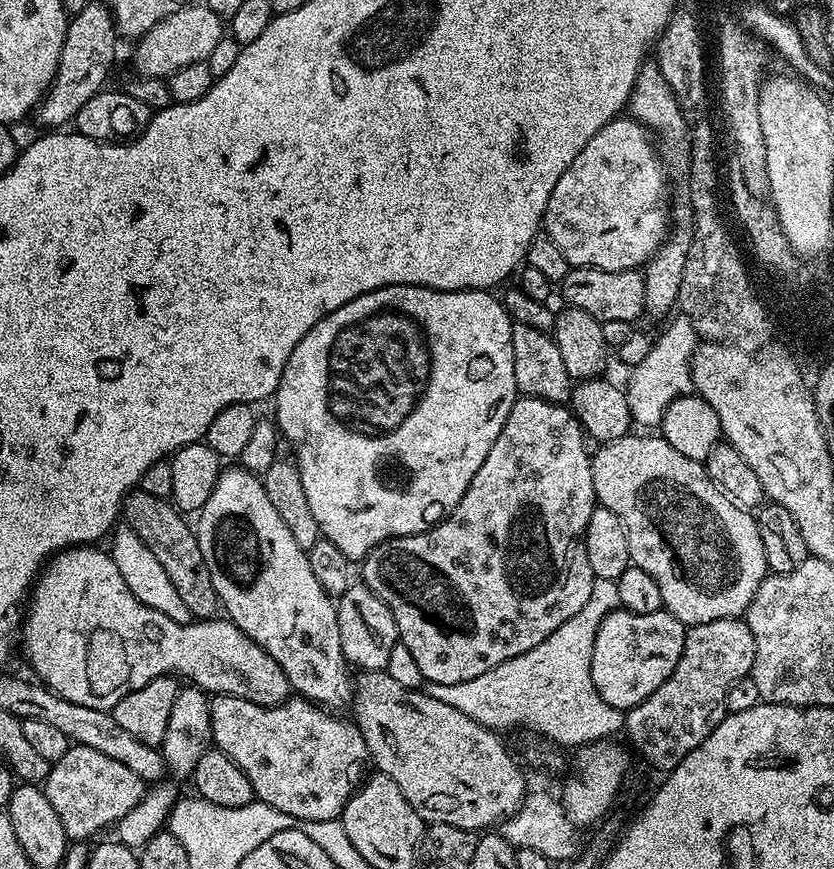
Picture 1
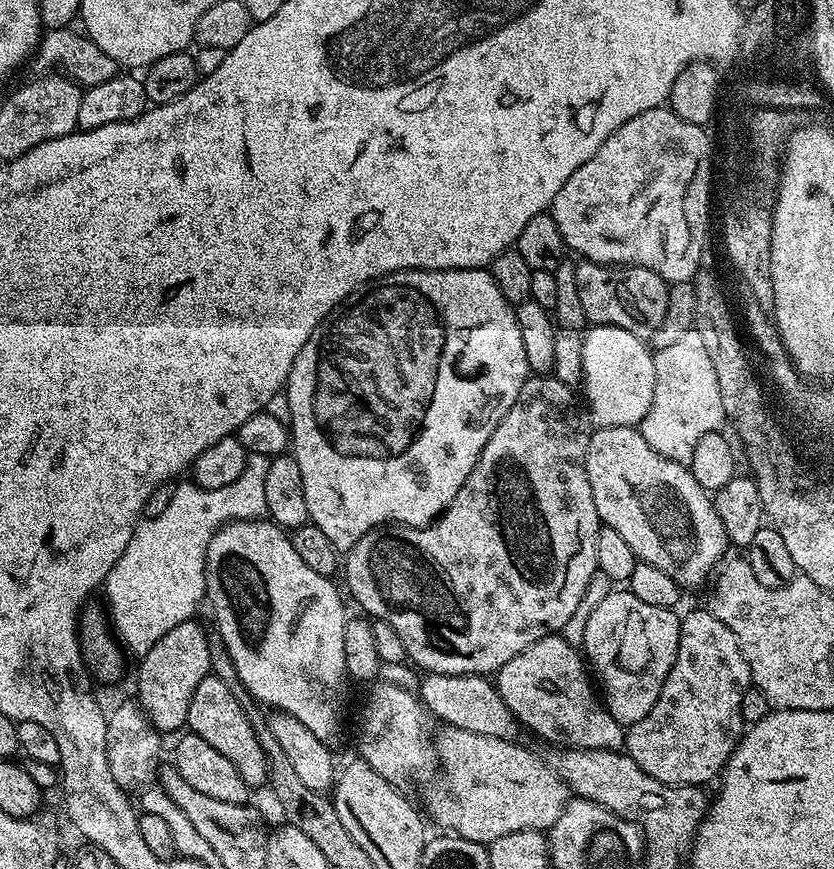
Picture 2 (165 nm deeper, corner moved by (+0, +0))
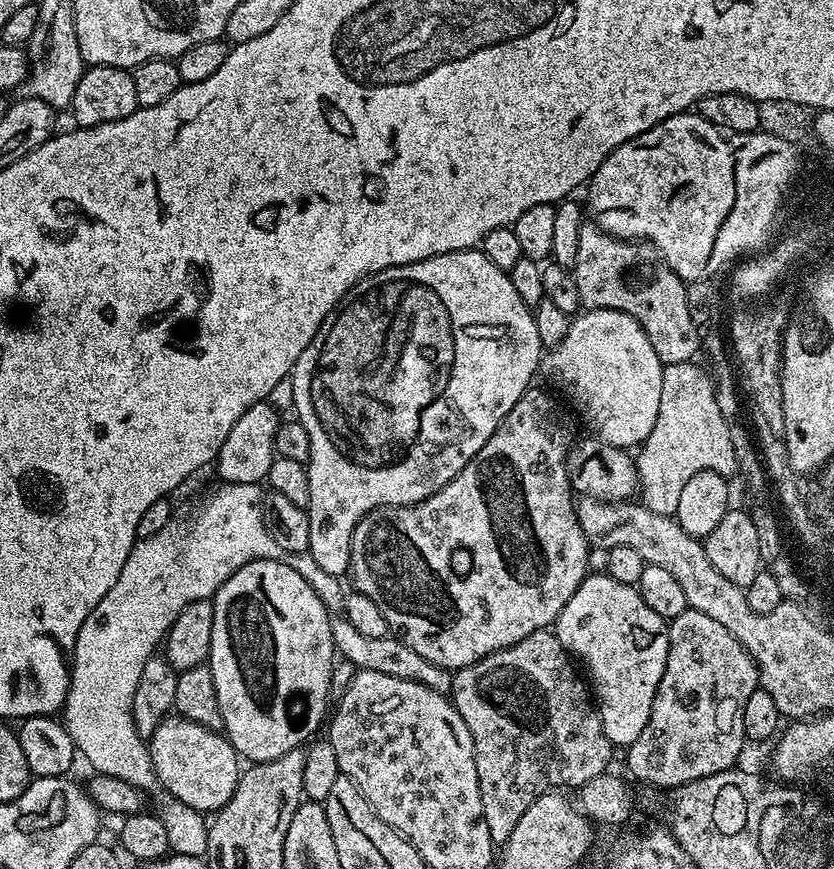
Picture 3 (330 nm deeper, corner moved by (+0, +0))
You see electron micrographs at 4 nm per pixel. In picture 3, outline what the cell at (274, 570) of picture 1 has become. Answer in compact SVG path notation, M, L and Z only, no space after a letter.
M255 560L242 566L242 570L238 570L230 578L226 578L226 582L222 582L216 595L211 597L211 601L214 606L214 634L210 638L210 654L206 663L214 678L214 690L218 694L218 708L222 710L223 735L228 737L237 756L252 764L270 762L274 758L282 758L295 753L299 749L296 748L299 744L307 745L316 736L314 734L319 730L320 723L322 723L322 728L330 712L328 691L334 663L334 645L332 643L333 617L328 607L324 605L318 594L314 594L314 590L310 590L310 582L306 582L306 578L302 578L302 574L298 574L298 570L291 568L284 560Z

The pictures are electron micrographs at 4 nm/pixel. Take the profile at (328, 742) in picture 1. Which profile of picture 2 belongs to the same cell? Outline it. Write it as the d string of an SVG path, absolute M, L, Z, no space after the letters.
M211 674L204 676L194 689L194 698L190 698L186 728L191 735L202 738L208 745L214 746L218 754L225 756L248 785L263 785L268 778L267 757L256 737L257 729L252 728L242 705L234 694L230 694L229 687L225 687L221 679Z

